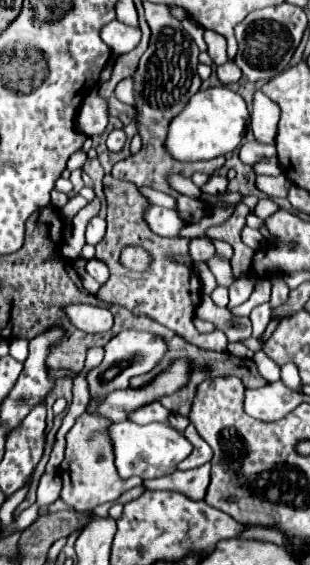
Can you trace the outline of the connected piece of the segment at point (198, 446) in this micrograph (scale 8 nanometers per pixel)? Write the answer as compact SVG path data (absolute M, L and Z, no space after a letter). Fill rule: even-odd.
M188 425L188 427L186 427L184 437L192 443L194 449L192 449L192 453L188 455L188 459L178 465L178 469L194 469L194 467L204 465L206 461L212 459L212 449L210 449L210 445L202 441L202 437L198 435L198 431L196 431L194 425Z

